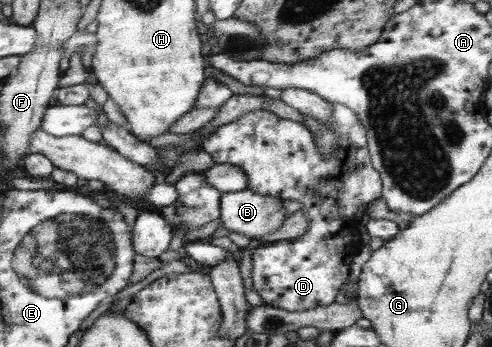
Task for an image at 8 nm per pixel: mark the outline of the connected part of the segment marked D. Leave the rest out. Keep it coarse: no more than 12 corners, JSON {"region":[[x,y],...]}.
{"region":[[331,103],[333,153],[270,110],[203,142],[248,188],[301,203],[304,235],[252,252],[266,304],[334,303],[382,197],[367,129]]}

